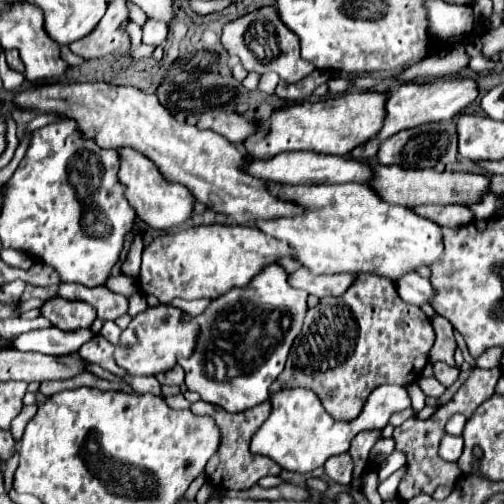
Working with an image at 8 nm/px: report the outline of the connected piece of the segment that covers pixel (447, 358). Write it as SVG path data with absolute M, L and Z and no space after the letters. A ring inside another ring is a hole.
M433 317L431 325L435 329L435 345L429 353L429 361L445 361L447 365L456 367L454 353L457 345L455 345L451 323L443 317Z

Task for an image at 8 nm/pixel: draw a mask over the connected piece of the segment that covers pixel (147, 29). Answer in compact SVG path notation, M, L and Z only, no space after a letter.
M147 17L141 31L143 31L143 43L151 43L151 45L161 45L169 33L169 29L167 29L167 25L163 25L163 21L157 21L151 17Z

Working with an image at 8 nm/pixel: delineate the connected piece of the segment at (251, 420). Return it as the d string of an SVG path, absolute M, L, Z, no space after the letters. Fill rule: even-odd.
M197 401L197 403L191 405L191 411L197 413L197 415L213 417L213 421L217 421L217 427L221 431L221 445L219 445L217 453L209 459L209 465L205 467L205 473L209 475L209 483L213 483L219 489L221 487L223 489L249 489L261 477L265 477L265 475L279 475L281 473L281 467L275 461L271 461L269 457L263 457L263 455L253 455L249 451L251 435L269 417L269 411L271 411L269 409L269 401L265 401L263 405L257 405L255 409L241 411L241 413L225 413L225 409L217 407L217 405L209 405L205 401Z

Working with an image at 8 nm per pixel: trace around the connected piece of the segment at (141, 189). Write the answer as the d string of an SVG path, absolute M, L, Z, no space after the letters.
M117 149L117 153L121 155L121 169L117 173L117 177L121 179L121 185L125 185L125 197L129 201L129 205L133 205L137 217L141 221L145 221L147 225L155 227L155 229L169 229L173 225L181 225L183 221L187 221L193 213L193 195L189 193L189 189L185 189L183 185L177 183L169 183L153 165L151 159L147 159L143 153L135 153L135 149Z

